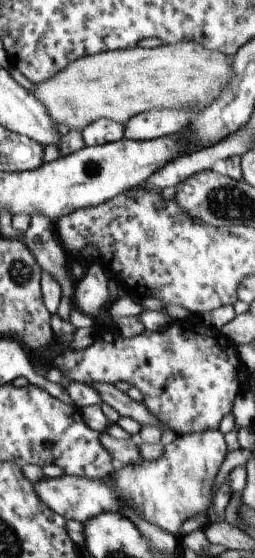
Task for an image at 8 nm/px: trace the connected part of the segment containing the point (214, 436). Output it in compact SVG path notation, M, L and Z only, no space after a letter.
M215 431L176 435L176 439L164 447L164 454L158 460L140 460L136 464L124 466L108 478L108 482L90 480L76 475L45 477L32 484L38 498L54 512L66 520L78 520L84 524L102 512L116 512L126 504L146 518L146 522L156 524L180 536L180 528L185 520L206 516L214 500L216 474L226 458L224 435Z

